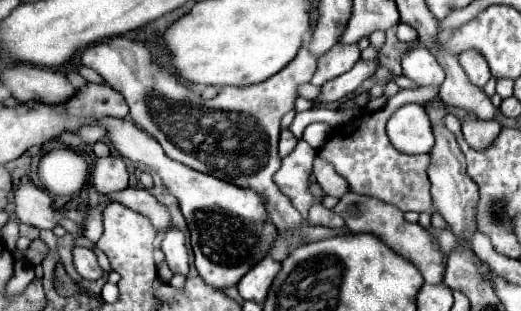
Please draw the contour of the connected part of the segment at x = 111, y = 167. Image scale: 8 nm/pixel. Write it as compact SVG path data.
M106 156L98 158L94 172L92 172L92 184L98 194L112 194L120 192L128 186L128 170L120 156Z

